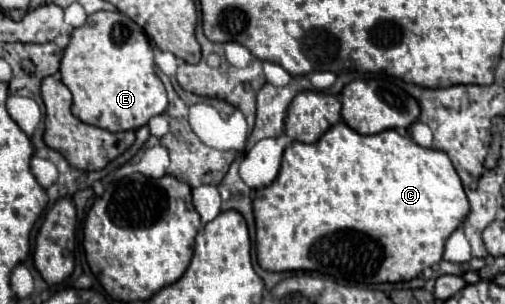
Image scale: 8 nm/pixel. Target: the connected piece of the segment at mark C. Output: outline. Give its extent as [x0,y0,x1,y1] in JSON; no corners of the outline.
[252,121,468,285]

